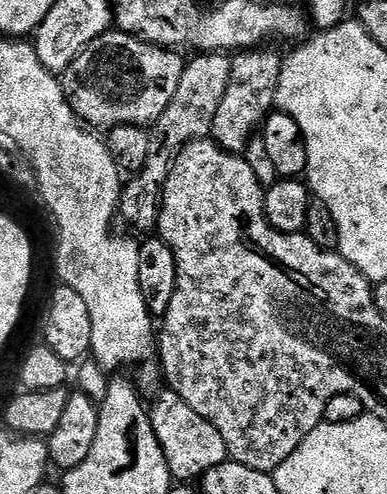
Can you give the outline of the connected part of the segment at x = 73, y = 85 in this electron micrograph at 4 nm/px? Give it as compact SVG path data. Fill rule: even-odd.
M110 30L86 44L74 55L60 77L61 89L65 91L67 102L78 121L90 129L108 130L124 124L149 126L159 118L159 114L163 114L163 110L167 110L167 102L171 102L171 98L175 98L175 90L179 90L179 78L183 78L187 63L186 57L181 56L184 55L180 51L149 44L130 32Z

